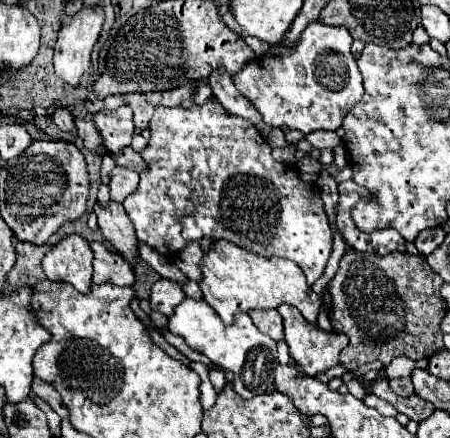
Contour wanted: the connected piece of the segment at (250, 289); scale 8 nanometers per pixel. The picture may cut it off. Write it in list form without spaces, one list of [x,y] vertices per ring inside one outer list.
[[[218,240],[210,246],[210,252],[202,258],[202,282],[200,282],[204,300],[216,310],[222,322],[234,324],[234,314],[250,310],[272,310],[280,304],[294,306],[300,314],[316,324],[322,298],[306,282],[300,266],[286,258],[264,258],[252,254],[236,244]]]

